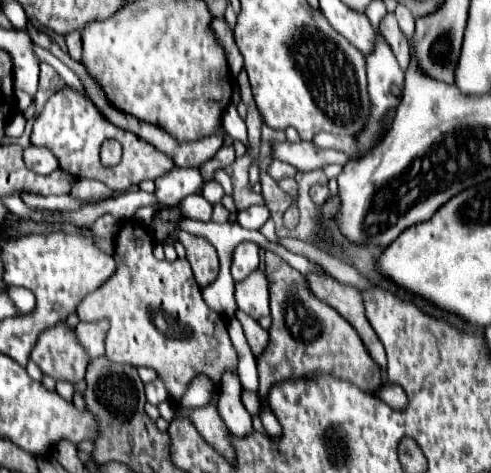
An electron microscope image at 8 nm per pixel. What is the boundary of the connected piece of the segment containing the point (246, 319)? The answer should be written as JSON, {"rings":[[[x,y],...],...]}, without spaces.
{"rings":[[[237,312],[237,320],[241,322],[243,330],[245,330],[245,336],[247,336],[247,342],[251,346],[251,352],[253,356],[261,356],[262,352],[265,350],[269,342],[269,334],[267,330],[264,330],[259,326],[257,320],[253,320],[251,316],[247,316],[245,312]]]}

